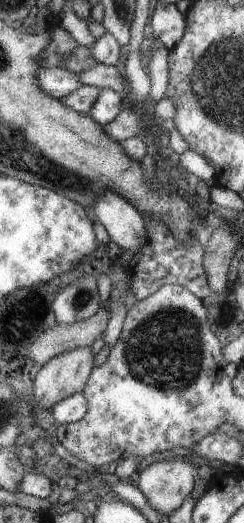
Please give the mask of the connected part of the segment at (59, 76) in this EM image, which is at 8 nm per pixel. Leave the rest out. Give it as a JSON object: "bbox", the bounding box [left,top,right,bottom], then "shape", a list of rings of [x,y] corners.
{"bbox":[36,68,81,98],"shape":[[[63,68],[36,70],[37,85],[52,98],[64,98],[68,93],[74,92],[81,84],[78,75]]]}

